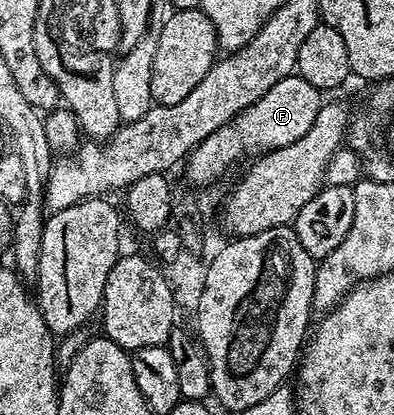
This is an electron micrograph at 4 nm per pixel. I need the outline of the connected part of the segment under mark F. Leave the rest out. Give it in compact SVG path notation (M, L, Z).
M298 73L290 74L285 80L277 80L261 100L245 108L237 117L217 128L201 144L192 150L185 159L187 166L186 181L215 182L234 162L242 160L246 154L262 155L268 150L276 150L285 144L293 144L293 140L301 140L309 128L313 128L313 120L323 107L324 95L309 80L300 78Z

